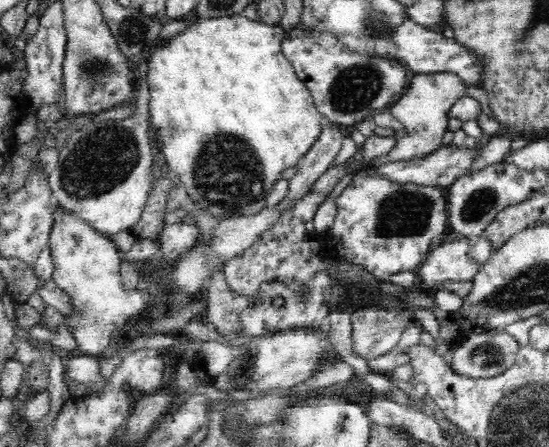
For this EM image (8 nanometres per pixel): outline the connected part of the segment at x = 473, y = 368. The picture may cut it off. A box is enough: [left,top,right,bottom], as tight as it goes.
[450,332,520,380]

